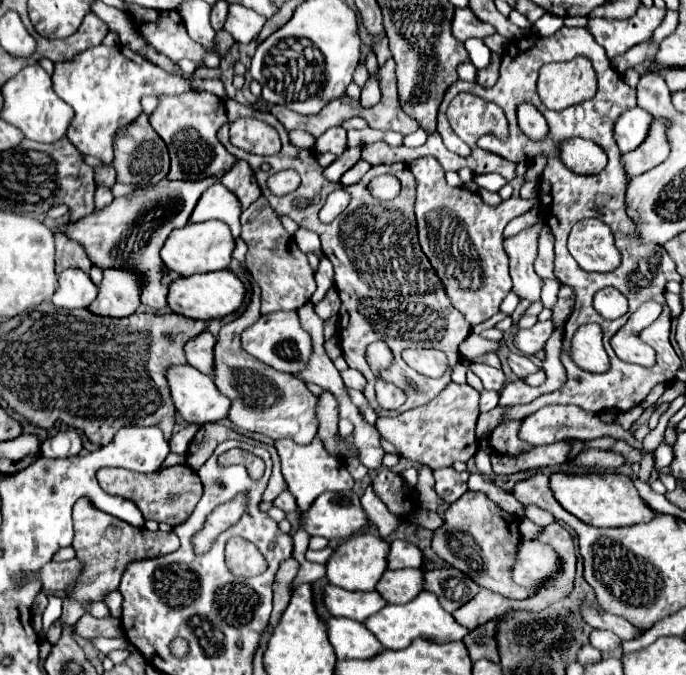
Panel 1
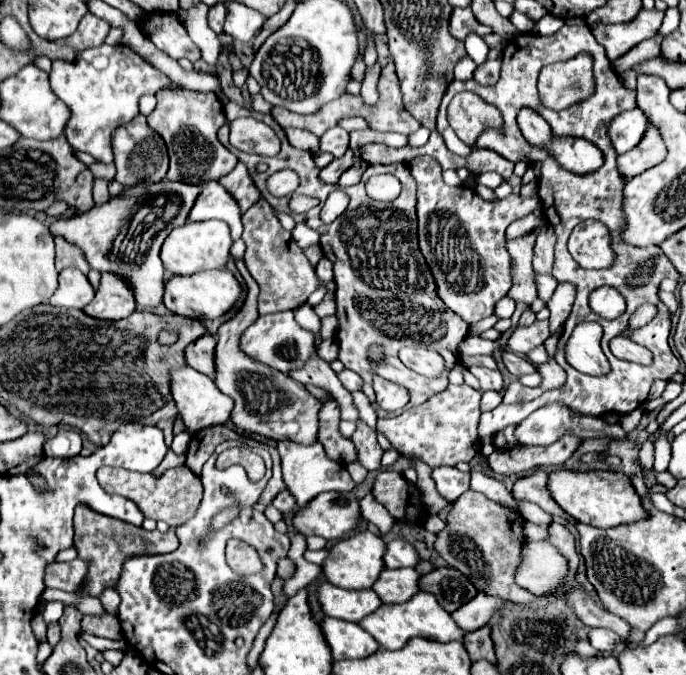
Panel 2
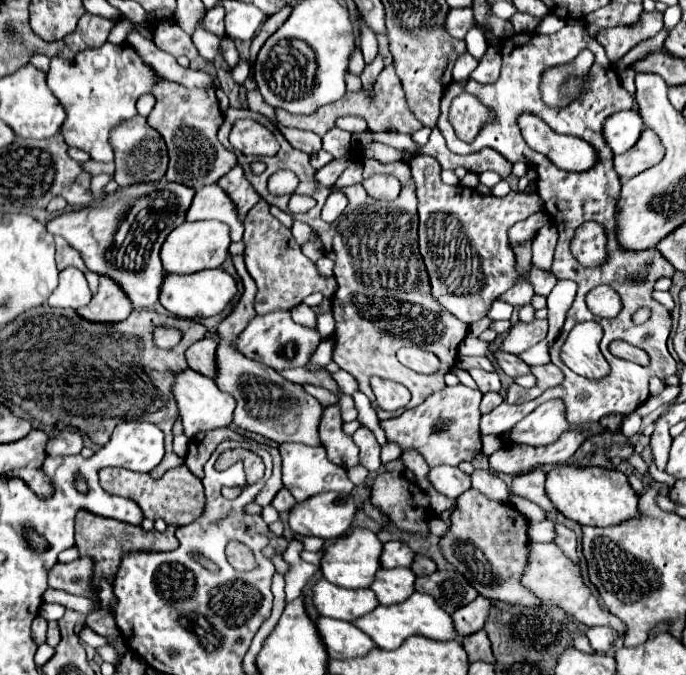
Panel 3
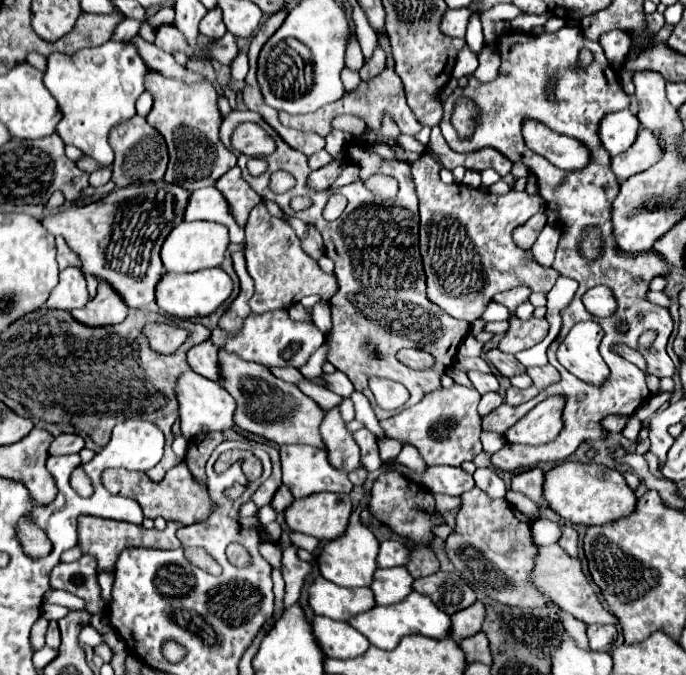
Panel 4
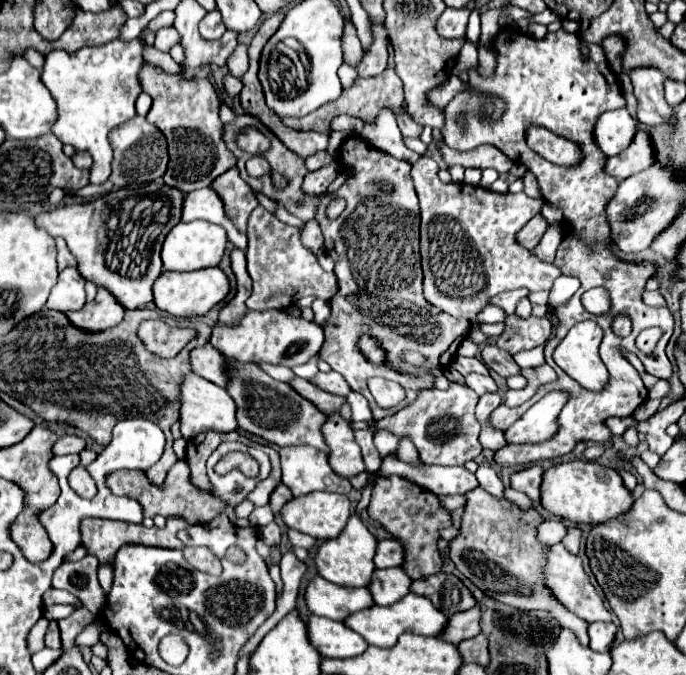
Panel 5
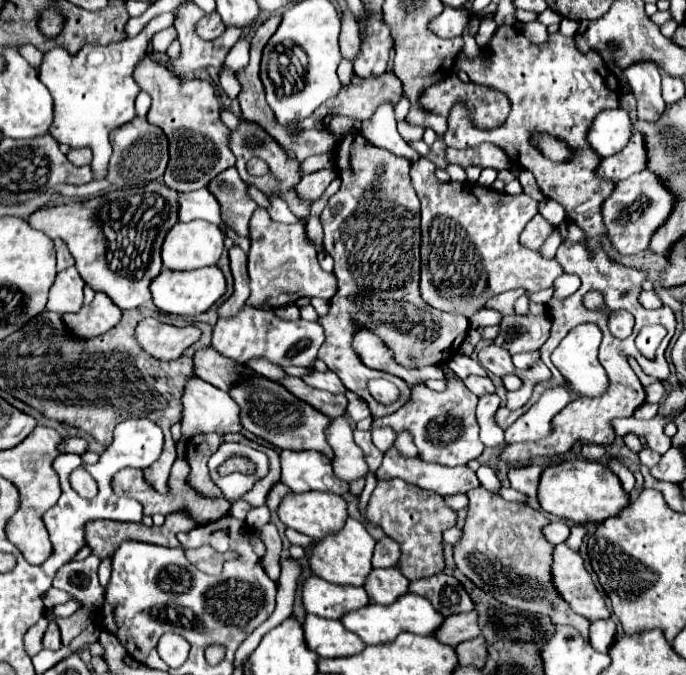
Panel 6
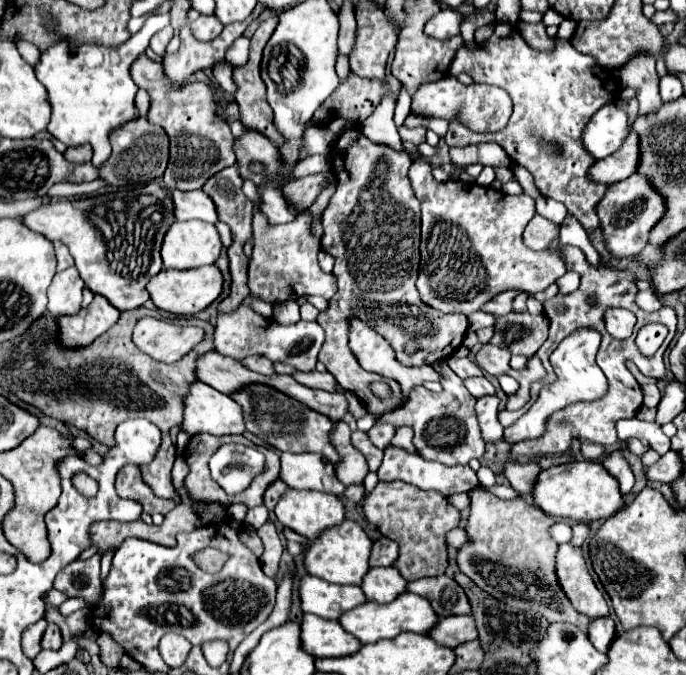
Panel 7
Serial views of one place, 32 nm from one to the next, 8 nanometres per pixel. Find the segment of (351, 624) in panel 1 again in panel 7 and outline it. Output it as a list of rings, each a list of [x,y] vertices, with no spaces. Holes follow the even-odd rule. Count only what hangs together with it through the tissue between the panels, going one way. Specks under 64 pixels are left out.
[[[304,614],[302,646],[318,658],[350,656],[362,648],[356,636],[348,634],[338,620],[326,620],[314,614]]]

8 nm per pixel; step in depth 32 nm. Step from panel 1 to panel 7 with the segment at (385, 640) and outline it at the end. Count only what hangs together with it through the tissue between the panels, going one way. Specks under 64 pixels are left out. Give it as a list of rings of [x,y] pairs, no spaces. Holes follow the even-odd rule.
[[[404,592],[390,604],[376,604],[366,602],[364,606],[358,606],[356,610],[350,610],[348,614],[340,616],[340,624],[354,634],[362,644],[374,644],[378,640],[390,640],[396,638],[400,632],[416,632],[416,634],[428,634],[436,624],[440,622],[440,616],[432,610],[430,602],[420,598],[418,594]]]

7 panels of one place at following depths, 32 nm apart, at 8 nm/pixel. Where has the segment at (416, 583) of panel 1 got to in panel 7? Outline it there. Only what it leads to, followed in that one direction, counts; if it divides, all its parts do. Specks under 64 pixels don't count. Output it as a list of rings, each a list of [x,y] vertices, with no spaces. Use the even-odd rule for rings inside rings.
[[[390,566],[390,568],[370,568],[370,572],[364,576],[362,590],[368,600],[374,600],[378,604],[388,604],[392,598],[400,596],[406,590],[406,580],[402,574]]]

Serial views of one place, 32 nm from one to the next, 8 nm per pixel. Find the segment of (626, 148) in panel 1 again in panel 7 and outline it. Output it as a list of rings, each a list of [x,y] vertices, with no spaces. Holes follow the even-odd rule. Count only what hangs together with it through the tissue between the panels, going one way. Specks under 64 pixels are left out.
[[[604,106],[588,122],[584,130],[584,146],[596,158],[606,158],[614,154],[626,140],[630,132],[628,116],[618,106]]]

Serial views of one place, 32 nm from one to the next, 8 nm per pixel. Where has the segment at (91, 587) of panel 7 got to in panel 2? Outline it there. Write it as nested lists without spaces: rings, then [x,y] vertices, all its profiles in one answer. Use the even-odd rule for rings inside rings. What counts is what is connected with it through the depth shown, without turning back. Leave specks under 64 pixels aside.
[[[80,558],[70,560],[70,562],[52,562],[44,570],[44,584],[46,588],[60,588],[66,592],[76,592],[78,586],[82,586],[86,570],[88,566]]]

